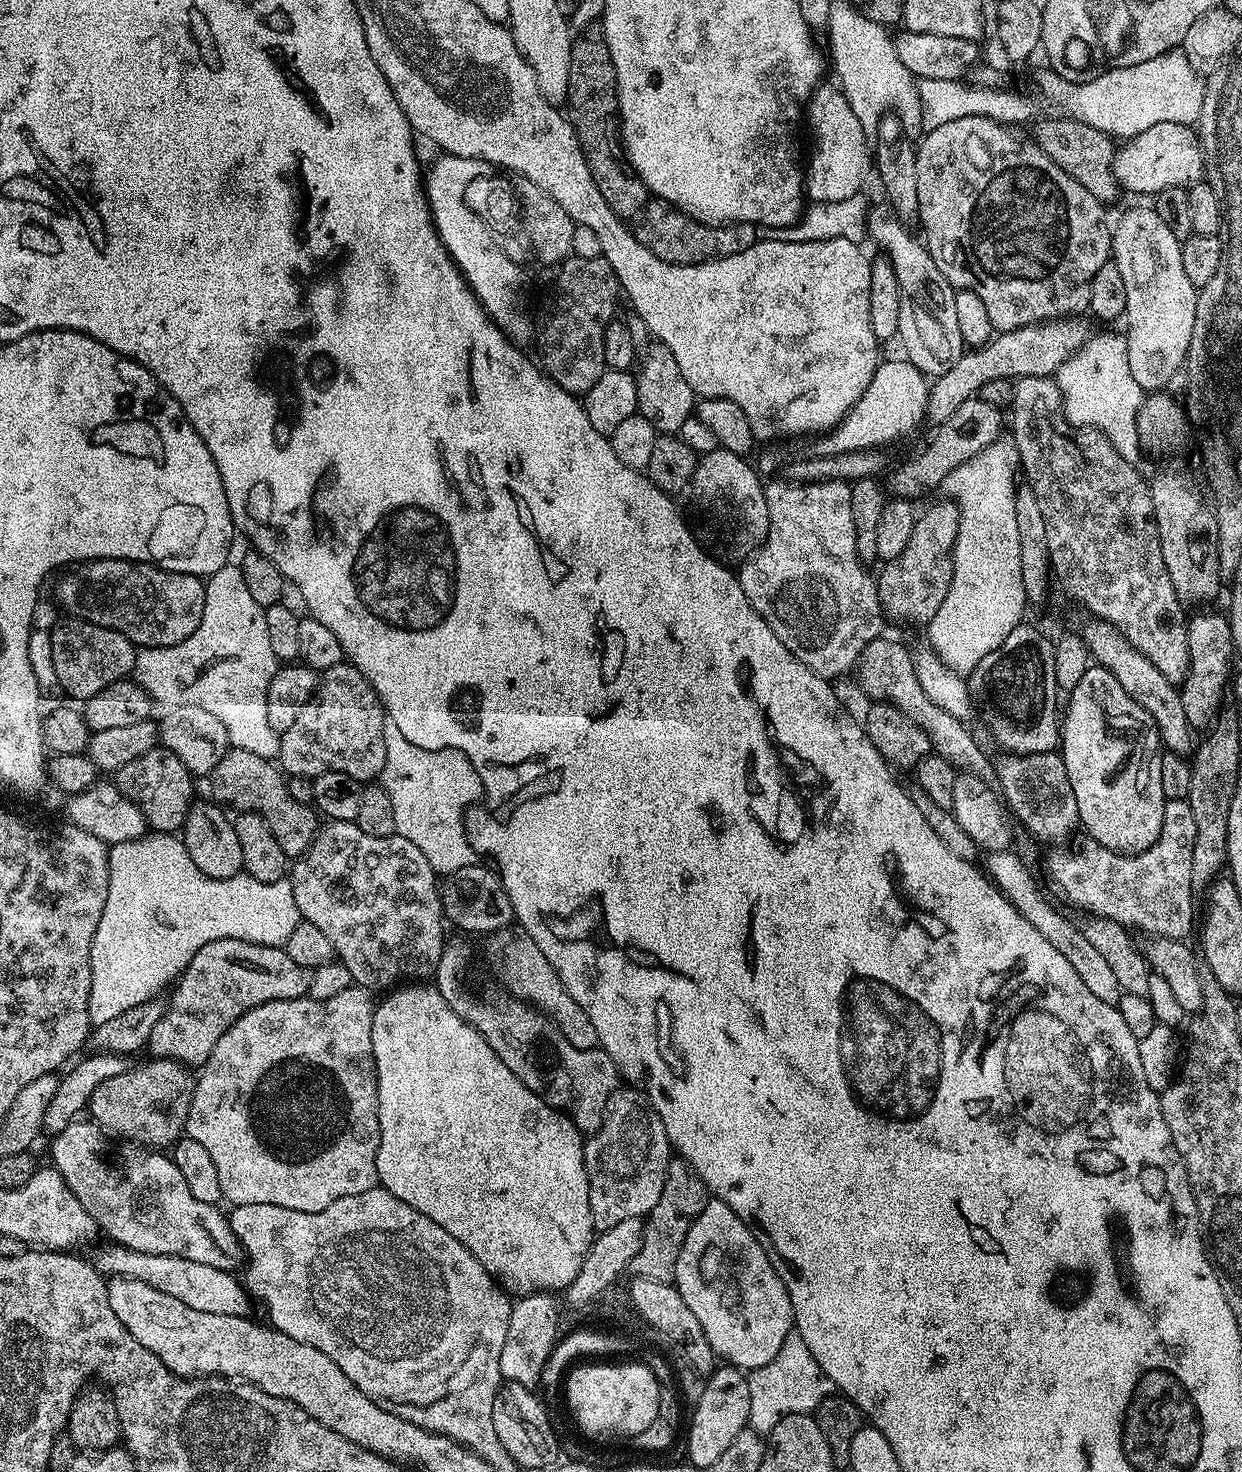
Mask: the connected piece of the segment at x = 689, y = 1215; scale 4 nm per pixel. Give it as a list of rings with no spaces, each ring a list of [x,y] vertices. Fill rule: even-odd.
[[[673,1158],[668,1161],[666,1182],[662,1186],[662,1198],[658,1198],[658,1206],[649,1212],[644,1220],[644,1241],[642,1250],[634,1254],[630,1269],[633,1277],[645,1276],[651,1280],[671,1281],[676,1274],[678,1254],[682,1250],[682,1242],[686,1242],[686,1234],[708,1205],[710,1193],[702,1178],[689,1166],[685,1160]]]

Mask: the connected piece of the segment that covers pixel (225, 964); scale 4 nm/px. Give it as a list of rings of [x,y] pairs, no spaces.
[[[222,938],[202,946],[175,981],[172,998],[168,998],[154,1034],[150,1034],[147,1051],[162,1060],[203,1066],[210,1058],[218,1038],[250,1010],[275,1000],[298,1000],[308,996],[311,968],[298,966],[283,947],[262,946],[234,938]]]

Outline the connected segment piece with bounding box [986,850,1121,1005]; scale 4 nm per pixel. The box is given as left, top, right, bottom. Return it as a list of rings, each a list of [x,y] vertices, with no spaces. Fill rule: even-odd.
[[[1012,850],[987,853],[986,859],[988,859],[986,872],[992,883],[1016,907],[1018,914],[1022,914],[1022,918],[1026,918],[1026,922],[1030,922],[1034,930],[1038,930],[1038,934],[1042,934],[1042,938],[1046,938],[1046,942],[1050,942],[1050,946],[1054,946],[1054,950],[1058,950],[1058,954],[1062,954],[1062,958],[1066,958],[1066,962],[1074,966],[1078,978],[1082,978],[1083,984],[1090,989],[1090,994],[1095,994],[1100,1001],[1107,1004],[1118,1003],[1121,990],[1114,970],[1110,970],[1110,966],[1102,959],[1102,953],[1086,939],[1083,927],[1079,923],[1075,924],[1070,917],[1063,916],[1044,897],[1039,882],[1032,877],[1033,869]]]

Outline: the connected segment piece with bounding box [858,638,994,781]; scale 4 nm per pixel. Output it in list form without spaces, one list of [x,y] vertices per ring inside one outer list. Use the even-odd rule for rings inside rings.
[[[887,638],[875,640],[868,644],[863,655],[860,656],[859,672],[860,688],[869,696],[869,701],[892,704],[898,710],[902,710],[932,738],[935,755],[946,758],[958,770],[967,770],[971,775],[986,781],[993,779],[993,761],[991,759],[988,761],[987,754],[980,749],[979,742],[972,737],[971,730],[967,728],[969,725],[936,706],[922,690],[914,670],[912,652],[908,648],[904,649],[896,640],[887,640]]]

